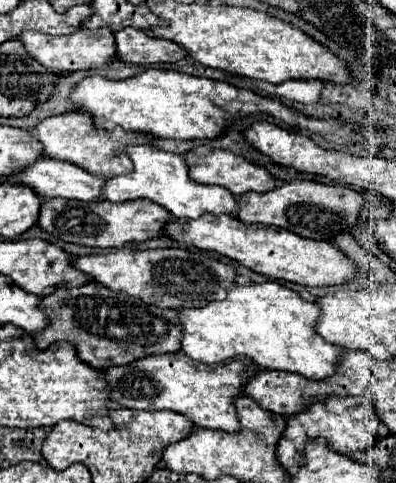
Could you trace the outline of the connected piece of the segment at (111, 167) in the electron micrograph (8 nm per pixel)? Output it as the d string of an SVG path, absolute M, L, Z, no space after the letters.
M67 112L67 114L59 114L59 116L49 116L45 120L41 120L31 134L43 144L43 156L53 158L53 160L63 160L63 162L71 162L83 170L87 170L93 176L101 176L101 178L111 178L117 174L127 174L131 172L131 160L125 154L115 154L121 146L125 144L133 144L133 142L151 142L151 138L143 136L143 134L131 134L127 130L99 130L91 124L89 114L83 112Z

